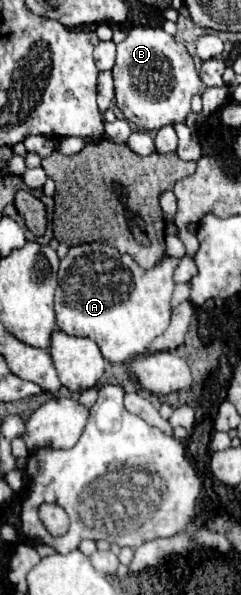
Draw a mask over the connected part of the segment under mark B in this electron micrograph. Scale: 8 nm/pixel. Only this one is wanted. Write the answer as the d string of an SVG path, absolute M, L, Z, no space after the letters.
M136 26L116 46L116 64L112 68L116 106L128 122L144 130L158 130L166 124L178 124L188 118L190 100L202 94L204 82L194 68L194 60L186 46L162 28Z

